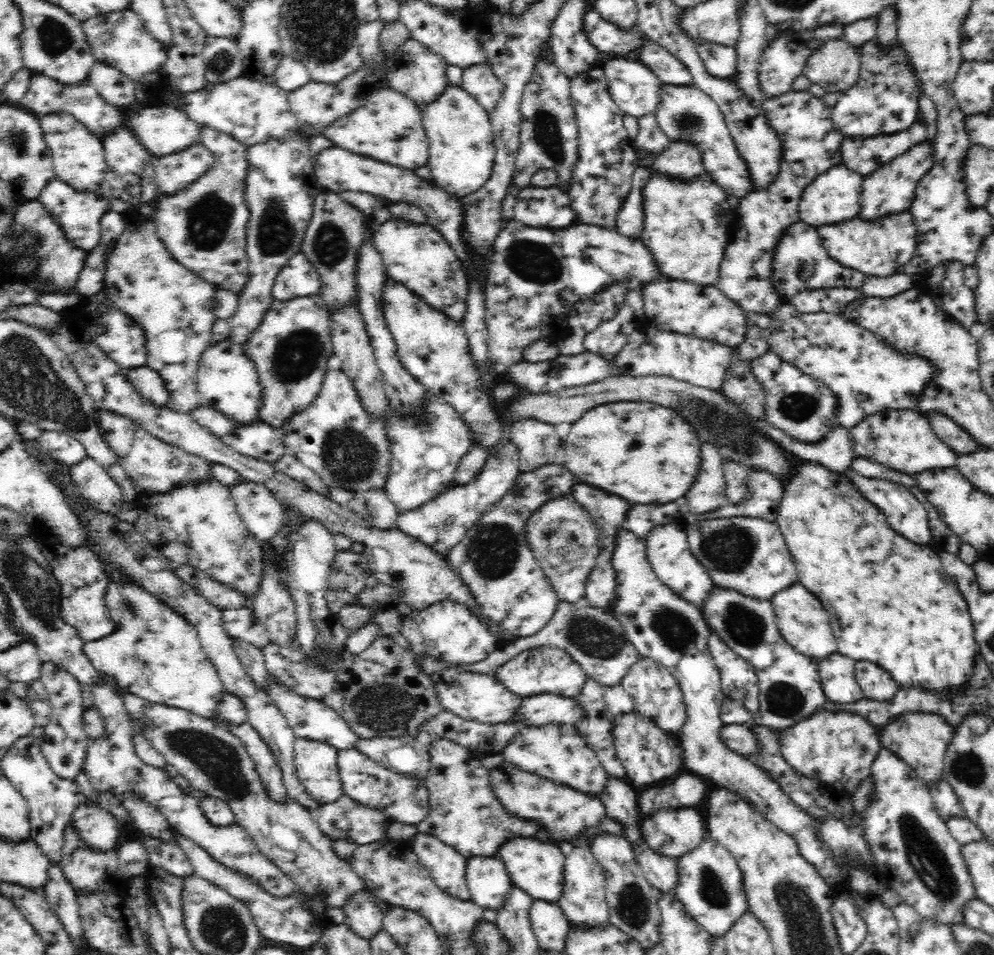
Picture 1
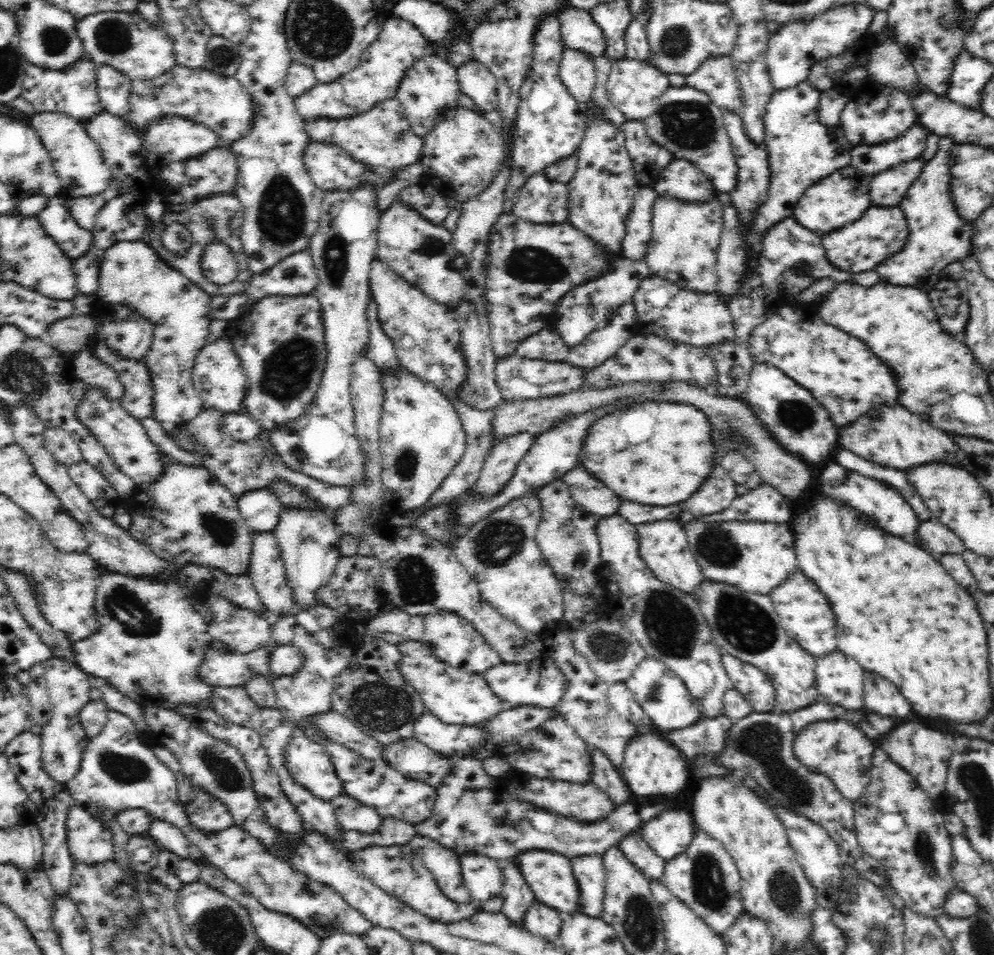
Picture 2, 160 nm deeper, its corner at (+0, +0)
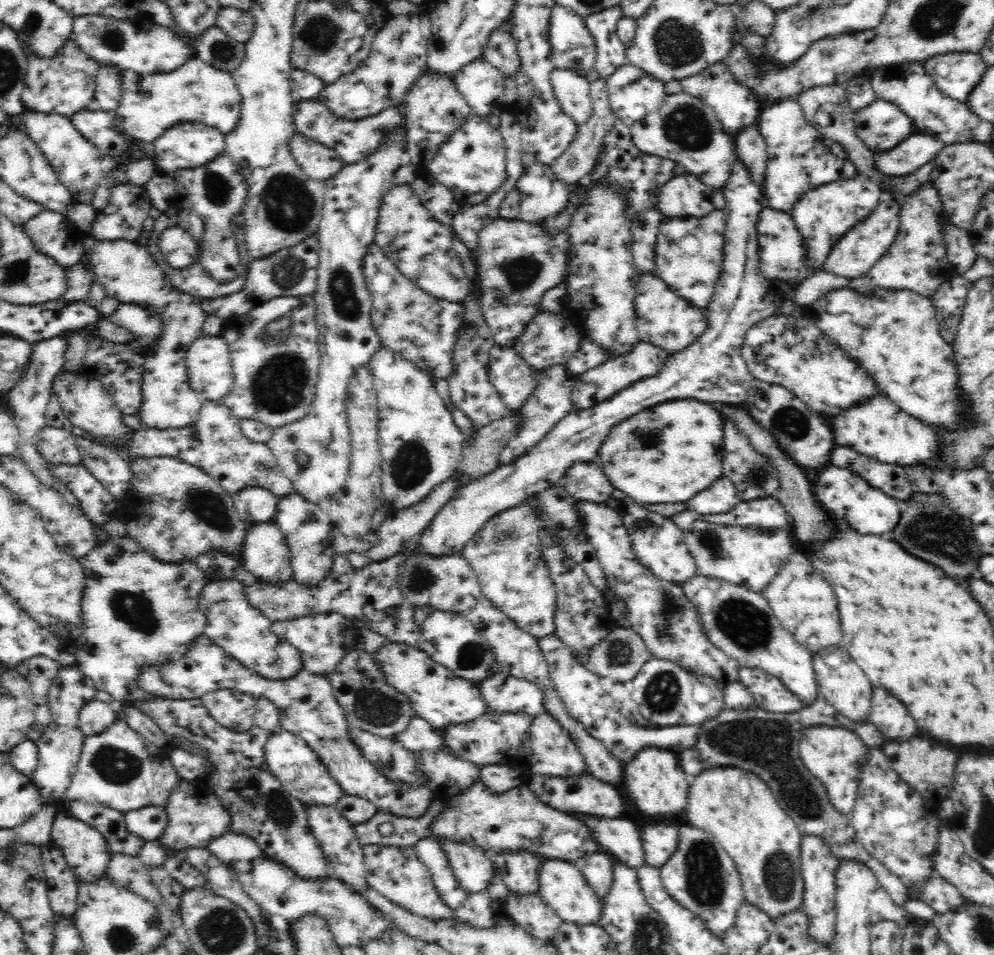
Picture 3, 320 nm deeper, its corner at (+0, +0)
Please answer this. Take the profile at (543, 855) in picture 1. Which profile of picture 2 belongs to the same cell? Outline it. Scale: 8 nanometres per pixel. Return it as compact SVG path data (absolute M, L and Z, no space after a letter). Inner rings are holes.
M530 849L519 854L514 861L519 864L527 885L535 894L535 900L546 906L551 906L558 912L568 914L580 913L579 886L574 876L571 859L558 853L545 851L544 849Z

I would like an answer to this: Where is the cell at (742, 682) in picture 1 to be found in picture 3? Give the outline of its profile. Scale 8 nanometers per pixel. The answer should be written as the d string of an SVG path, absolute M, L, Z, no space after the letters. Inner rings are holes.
M740 667L739 680L752 692L756 706L767 710L767 712L793 713L807 706L802 699L796 697L796 695L790 693L790 690L786 689L782 680L774 675L768 674L766 671Z

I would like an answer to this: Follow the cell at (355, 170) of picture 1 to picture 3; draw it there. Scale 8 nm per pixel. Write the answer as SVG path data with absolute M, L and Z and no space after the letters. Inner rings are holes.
M299 133L290 138L289 150L294 160L302 167L303 174L312 180L330 180L344 165L334 150Z

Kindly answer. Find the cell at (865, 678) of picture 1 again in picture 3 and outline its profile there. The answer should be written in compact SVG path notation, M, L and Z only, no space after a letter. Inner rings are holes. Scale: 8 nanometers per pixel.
M880 687L874 688L869 721L882 732L885 741L909 741L922 734L916 720L910 718L906 705Z

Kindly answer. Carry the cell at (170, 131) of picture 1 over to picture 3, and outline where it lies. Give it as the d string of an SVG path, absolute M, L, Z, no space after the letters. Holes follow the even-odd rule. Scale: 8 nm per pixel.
M180 121L177 125L166 130L156 142L152 142L150 151L156 153L156 158L154 158L156 166L171 173L178 169L198 168L226 153L225 135L203 122Z

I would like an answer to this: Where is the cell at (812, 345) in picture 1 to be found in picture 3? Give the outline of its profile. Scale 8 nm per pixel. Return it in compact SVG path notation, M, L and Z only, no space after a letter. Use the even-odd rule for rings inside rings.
M774 314L757 322L748 329L740 348L742 358L752 378L786 387L794 397L806 403L812 410L836 415L840 414L842 410L854 406L856 402L878 394L876 386L874 386L874 379L858 366L854 359L846 357L845 352L839 350L830 337L822 333L816 325L807 321L798 322L790 315Z

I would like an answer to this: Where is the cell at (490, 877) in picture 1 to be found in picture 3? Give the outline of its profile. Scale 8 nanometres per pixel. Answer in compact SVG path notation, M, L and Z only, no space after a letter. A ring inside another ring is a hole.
M439 840L439 843L458 884L470 894L486 890L496 868L491 855L481 847L455 840Z

